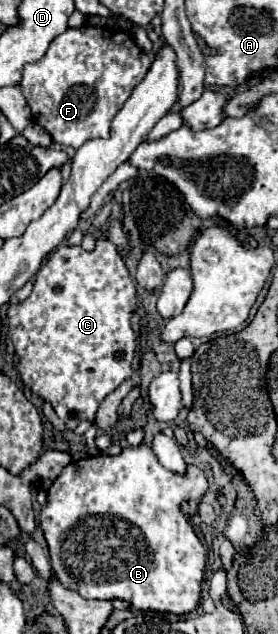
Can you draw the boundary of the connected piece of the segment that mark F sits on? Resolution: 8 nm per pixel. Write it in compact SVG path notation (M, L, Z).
M84 24L80 28L68 28L64 34L56 36L52 40L48 52L44 54L44 58L40 58L34 64L26 64L20 88L22 88L26 102L32 108L34 122L40 124L42 128L46 128L54 142L72 146L78 150L90 138L108 138L110 122L112 122L116 110L120 110L120 106L124 106L124 102L132 94L134 86L138 86L142 82L148 68L150 68L148 54L136 46L136 42L128 30L110 26L110 34L108 34L100 26Z

